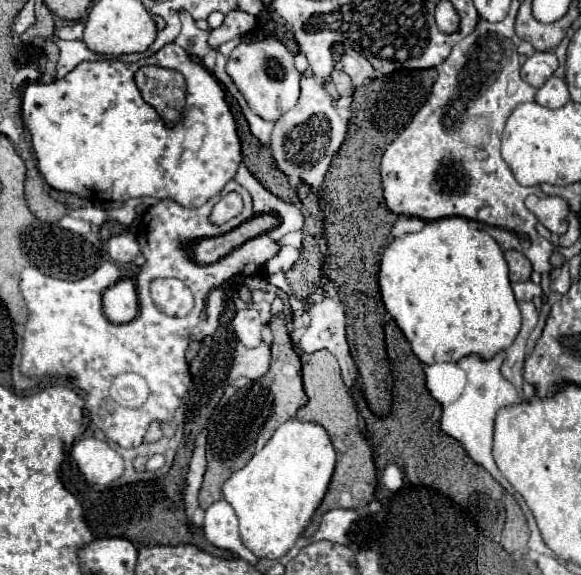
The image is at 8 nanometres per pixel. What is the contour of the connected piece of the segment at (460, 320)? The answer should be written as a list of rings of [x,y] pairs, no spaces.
[[[446,217],[428,221],[418,233],[392,237],[392,243],[382,253],[380,293],[386,311],[402,329],[414,355],[424,365],[440,361],[456,363],[466,355],[490,359],[512,345],[520,331],[520,309],[510,287],[508,265],[502,249],[484,229],[472,227],[464,217]]]

